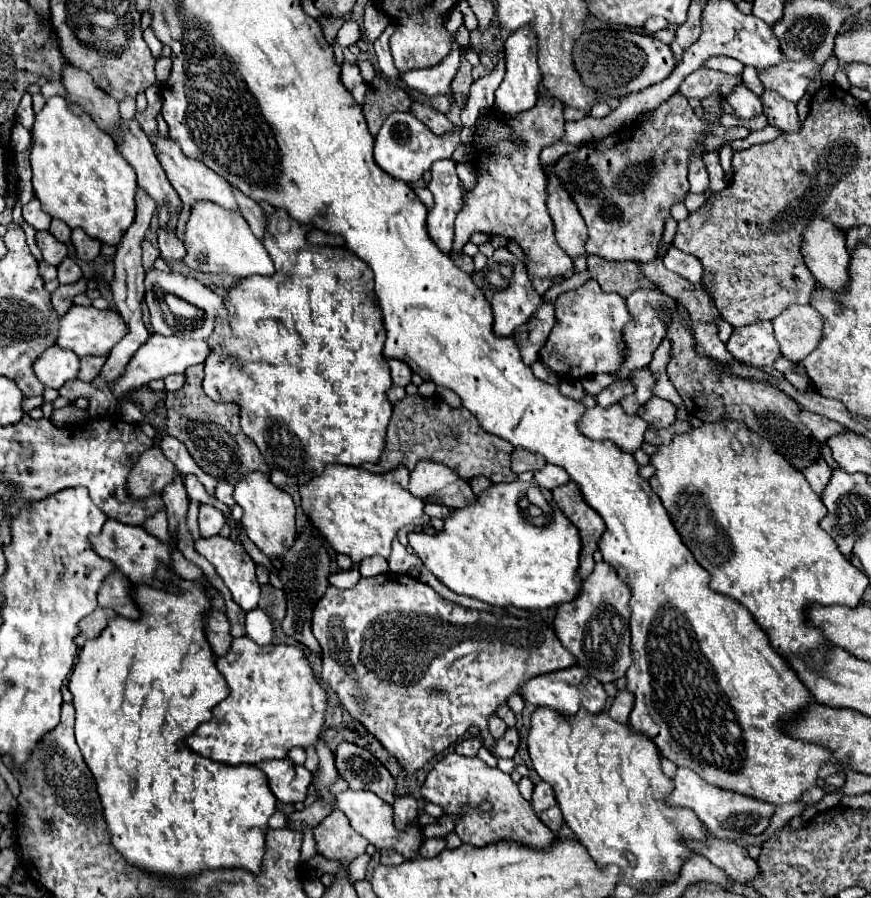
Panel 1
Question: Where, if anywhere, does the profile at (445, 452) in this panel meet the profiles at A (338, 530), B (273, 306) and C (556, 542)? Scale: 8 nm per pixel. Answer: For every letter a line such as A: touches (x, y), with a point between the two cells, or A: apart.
A: touches (384, 472)
B: touches (385, 440)
C: touches (505, 481)

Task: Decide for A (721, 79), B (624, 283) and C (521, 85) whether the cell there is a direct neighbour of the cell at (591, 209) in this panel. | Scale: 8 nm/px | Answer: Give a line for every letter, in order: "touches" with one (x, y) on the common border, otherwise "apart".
A: touches (683, 94)
B: touches (614, 260)
C: apart

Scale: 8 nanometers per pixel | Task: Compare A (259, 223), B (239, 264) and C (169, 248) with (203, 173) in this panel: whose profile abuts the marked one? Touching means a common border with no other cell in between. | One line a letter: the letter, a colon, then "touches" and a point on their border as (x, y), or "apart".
A: touches (236, 201)
B: touches (210, 202)
C: touches (177, 236)

